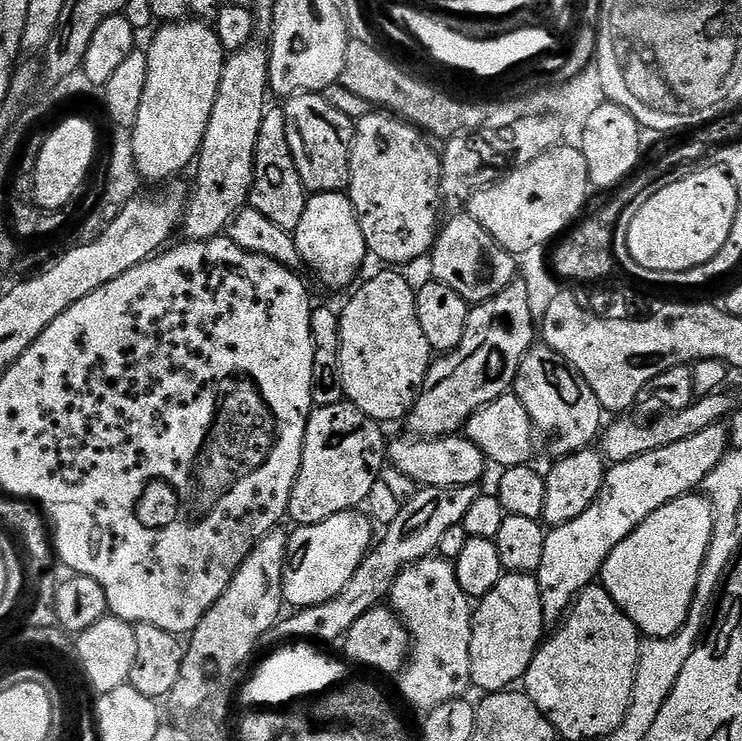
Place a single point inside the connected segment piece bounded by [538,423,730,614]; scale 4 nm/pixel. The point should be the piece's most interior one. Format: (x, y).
(575, 553)

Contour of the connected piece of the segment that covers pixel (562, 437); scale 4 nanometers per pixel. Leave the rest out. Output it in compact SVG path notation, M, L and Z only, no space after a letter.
M534 346L525 354L516 375L514 394L522 406L526 406L539 431L541 428L548 435L548 448L553 457L569 456L597 443L602 432L602 409L598 398L575 368L554 349Z

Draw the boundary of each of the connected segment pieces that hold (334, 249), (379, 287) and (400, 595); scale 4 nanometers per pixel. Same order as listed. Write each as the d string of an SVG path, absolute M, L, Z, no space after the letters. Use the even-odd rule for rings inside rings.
M317 192L309 195L306 210L302 210L302 222L298 222L294 235L301 261L305 265L309 264L320 275L326 287L351 289L357 283L356 275L364 259L369 259L370 253L352 199L344 192Z
M384 271L388 272L361 283L351 293L344 312L342 308L339 313L340 377L347 403L381 422L405 419L411 413L434 359L430 342L418 324L414 284L400 273L403 271Z
M429 558L404 569L392 586L390 607L410 625L410 655L398 676L401 694L414 707L421 708L421 713L424 714L446 702L461 699L467 693L464 691L473 687L470 674L470 638L474 604L458 582L455 563L443 558Z

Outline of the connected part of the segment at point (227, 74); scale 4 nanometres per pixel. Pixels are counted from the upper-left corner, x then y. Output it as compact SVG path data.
M252 42L247 48L231 53L224 61L218 98L214 102L200 154L194 164L196 189L195 186L191 189L187 211L184 213L182 232L185 232L188 240L212 240L221 235L249 203L258 130L262 130L262 118L270 97L269 59L269 49L259 48L256 42Z

